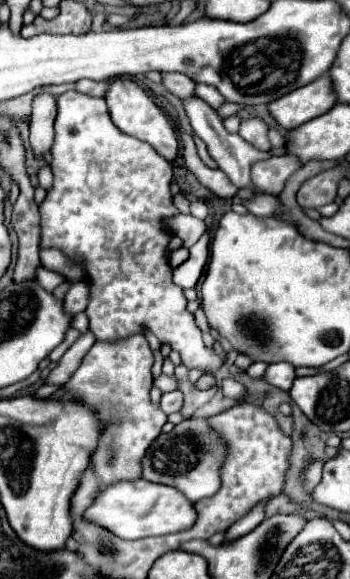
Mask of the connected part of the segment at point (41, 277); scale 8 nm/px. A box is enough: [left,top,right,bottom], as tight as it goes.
[36,267,64,293]

